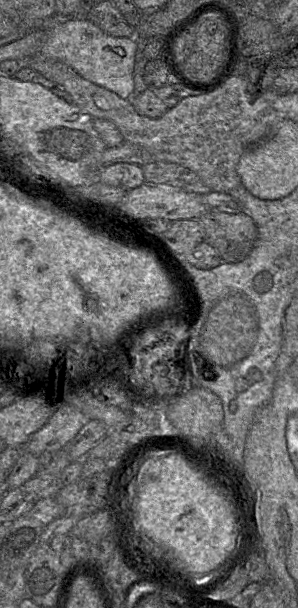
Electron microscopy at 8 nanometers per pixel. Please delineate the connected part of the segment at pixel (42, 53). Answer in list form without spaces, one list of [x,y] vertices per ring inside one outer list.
[[[72,17],[47,31],[47,39],[36,56],[63,62],[84,79],[116,93],[122,99],[131,99],[135,56],[139,49],[135,36],[110,36],[87,17]]]

